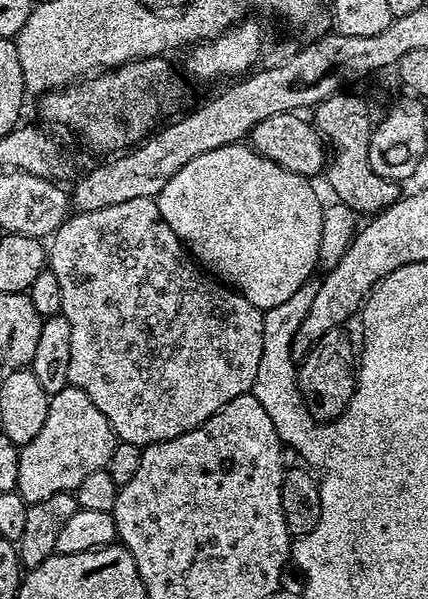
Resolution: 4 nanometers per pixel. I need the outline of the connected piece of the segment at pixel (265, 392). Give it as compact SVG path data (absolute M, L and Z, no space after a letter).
M308 277L285 303L277 303L277 307L263 310L263 346L261 347L261 363L257 363L257 375L253 392L261 407L267 413L273 411L293 411L296 407L304 407L303 393L299 389L299 375L296 358L291 356L291 334L301 327L305 315L309 315L309 307L313 307L313 299L317 299L320 278Z

